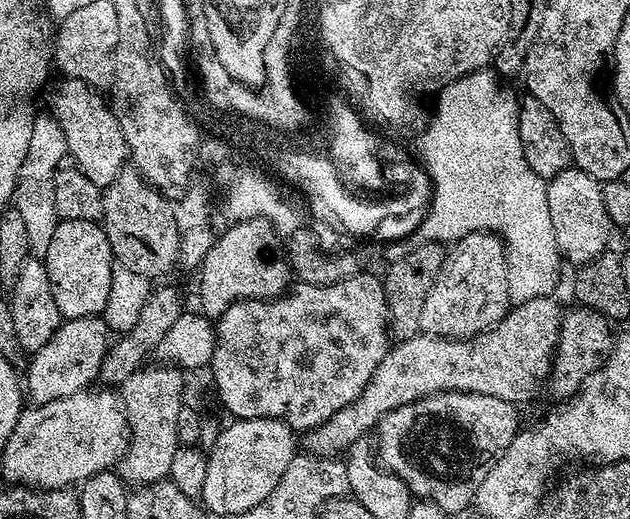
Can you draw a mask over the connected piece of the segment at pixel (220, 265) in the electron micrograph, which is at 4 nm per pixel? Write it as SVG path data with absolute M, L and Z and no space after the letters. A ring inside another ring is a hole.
M265 219L233 222L216 236L213 247L200 263L200 307L209 317L218 317L241 297L275 297L289 290L290 266L282 250L277 228Z

